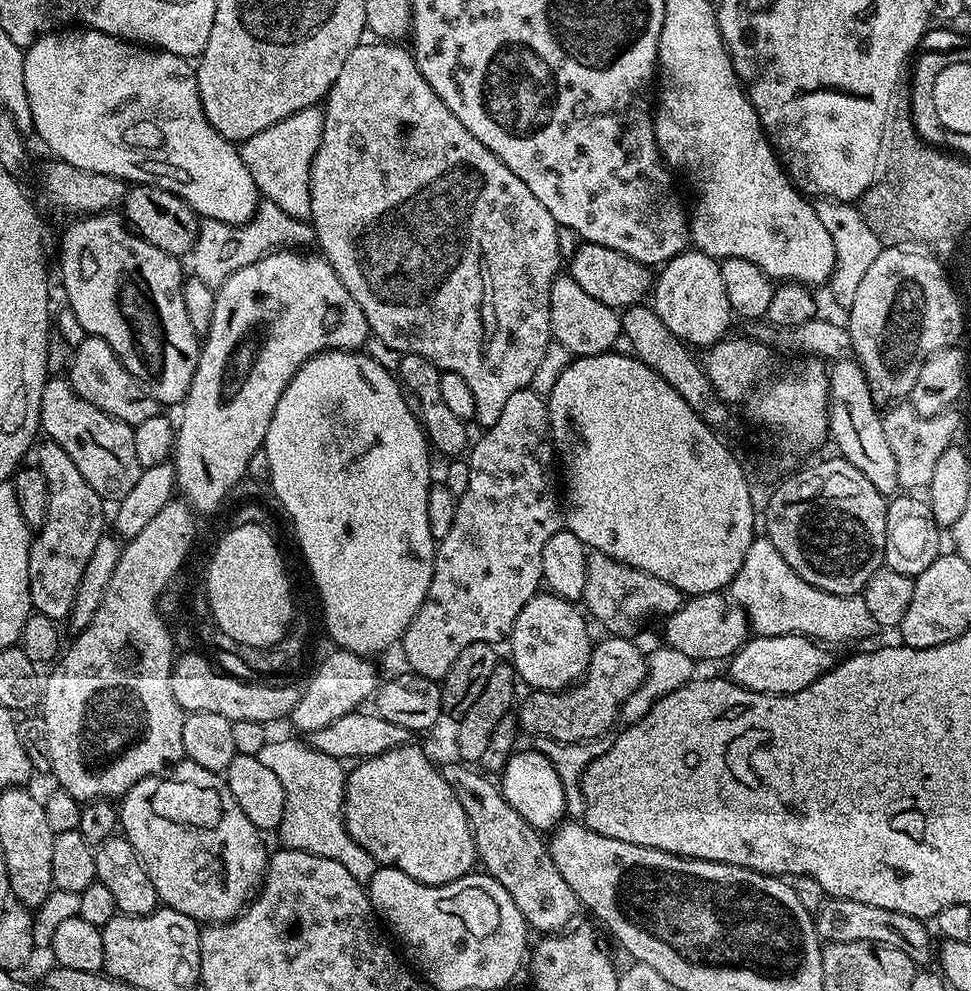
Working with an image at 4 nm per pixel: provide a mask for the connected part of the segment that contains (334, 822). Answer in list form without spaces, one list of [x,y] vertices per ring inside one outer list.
[[[269,739],[262,750],[258,750],[256,757],[262,766],[270,769],[282,782],[282,790],[286,794],[286,810],[282,814],[282,822],[278,829],[280,844],[285,848],[302,850],[306,854],[318,854],[318,858],[330,858],[330,862],[339,862],[348,873],[354,874],[354,878],[361,882],[372,879],[376,873],[377,863],[350,834],[344,825],[344,781],[346,779],[346,768],[341,761],[330,758],[330,754],[322,754],[322,750],[313,748],[308,742],[300,740],[276,740]]]

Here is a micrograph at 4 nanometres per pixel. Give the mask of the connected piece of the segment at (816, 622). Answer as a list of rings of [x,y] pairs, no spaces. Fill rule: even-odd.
[[[766,538],[753,539],[738,574],[732,579],[730,596],[744,609],[751,631],[758,636],[798,634],[809,636],[825,646],[837,646],[836,644],[852,644],[855,640],[864,640],[878,632],[874,618],[870,618],[870,609],[866,606],[863,595],[830,594],[826,590],[818,590],[818,586],[810,586],[810,582],[799,576]]]

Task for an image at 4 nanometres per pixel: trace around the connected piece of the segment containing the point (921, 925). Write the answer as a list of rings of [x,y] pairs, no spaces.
[[[828,898],[815,909],[816,932],[824,942],[870,942],[902,950],[918,966],[928,966],[934,960],[934,944],[929,925],[910,914],[898,914],[894,910],[882,910],[882,906],[870,906],[866,902],[850,902],[842,898]]]

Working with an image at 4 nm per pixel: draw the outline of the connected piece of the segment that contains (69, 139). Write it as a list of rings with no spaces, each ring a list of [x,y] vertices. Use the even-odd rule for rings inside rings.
[[[72,26],[67,30],[48,32],[38,37],[24,53],[24,73],[26,74],[26,98],[30,98],[30,114],[34,114],[35,135],[52,151],[51,155],[58,160],[65,160],[70,166],[78,166],[78,170],[94,170],[94,174],[110,174],[129,185],[149,184],[155,188],[166,190],[178,198],[182,198],[196,211],[197,217],[206,220],[217,220],[227,224],[245,224],[251,220],[262,199],[256,188],[254,178],[250,178],[250,170],[246,170],[246,162],[242,162],[239,147],[233,141],[222,138],[214,126],[206,118],[202,110],[202,102],[198,94],[196,69],[183,56],[175,56],[169,52],[161,52],[151,46],[141,46],[131,40],[120,40],[105,32],[99,32],[87,26]]]

